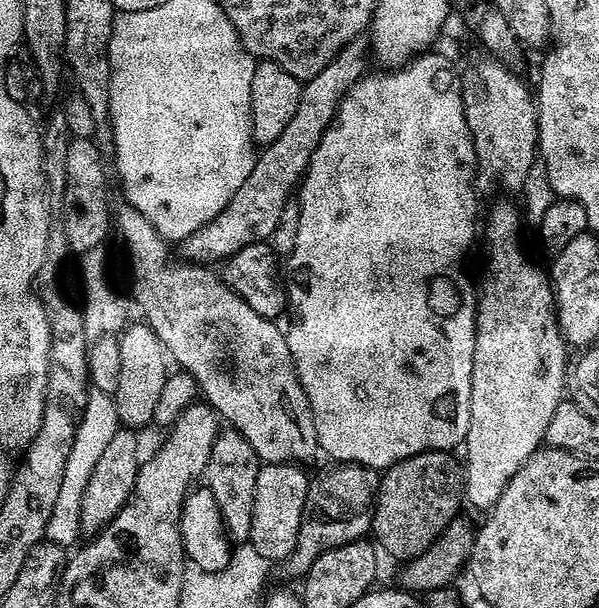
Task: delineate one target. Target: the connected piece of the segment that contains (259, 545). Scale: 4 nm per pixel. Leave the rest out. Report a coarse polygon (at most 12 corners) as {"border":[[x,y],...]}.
{"border":[[296,464],[257,469],[249,540],[288,561],[310,477]]}

